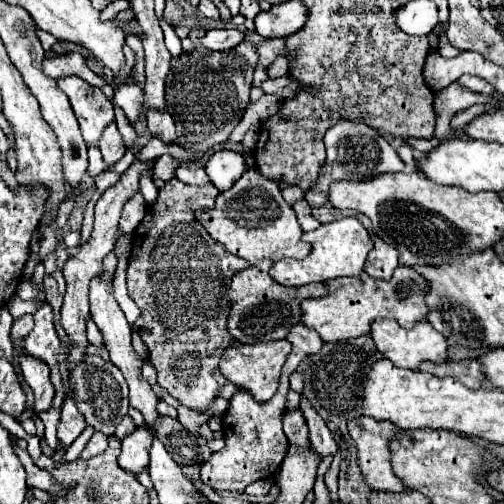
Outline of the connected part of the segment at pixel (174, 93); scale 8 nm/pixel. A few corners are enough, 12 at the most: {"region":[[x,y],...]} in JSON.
{"region":[[256,45],[172,57],[174,143],[226,141],[250,103]]}

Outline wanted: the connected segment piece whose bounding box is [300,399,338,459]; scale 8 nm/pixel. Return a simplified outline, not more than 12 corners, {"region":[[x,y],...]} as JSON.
{"region":[[300,403],[310,433],[308,445],[320,459],[338,451],[322,417]]}

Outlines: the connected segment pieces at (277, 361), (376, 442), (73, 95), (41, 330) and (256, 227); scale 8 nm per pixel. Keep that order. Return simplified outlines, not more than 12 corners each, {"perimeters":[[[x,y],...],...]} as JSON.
{"perimeters":[[[232,343],[220,373],[268,401],[290,343]],[[372,417],[348,421],[358,467],[376,491],[410,491],[390,467],[398,427]],[[78,77],[58,79],[86,143],[114,121],[106,95]],[[52,307],[34,313],[28,355],[58,365],[62,343],[54,331]],[[254,167],[196,221],[230,253],[304,259],[280,187]]]}

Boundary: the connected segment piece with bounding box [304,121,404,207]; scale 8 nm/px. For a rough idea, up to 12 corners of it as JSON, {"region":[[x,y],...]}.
{"region":[[362,121],[324,135],[326,163],[304,193],[328,205],[332,181],[404,171],[396,149]]}

